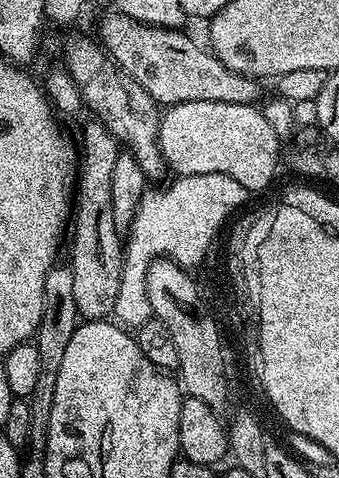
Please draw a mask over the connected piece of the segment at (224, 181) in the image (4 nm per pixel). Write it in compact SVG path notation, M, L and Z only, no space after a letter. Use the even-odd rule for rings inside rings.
M186 174L173 180L165 189L152 187L142 195L132 227L126 234L122 283L112 308L115 320L121 326L139 327L153 320L146 291L147 268L152 261L168 258L183 267L198 264L207 255L212 240L219 235L224 220L226 225L241 208L239 205L250 197L250 193L230 175Z

